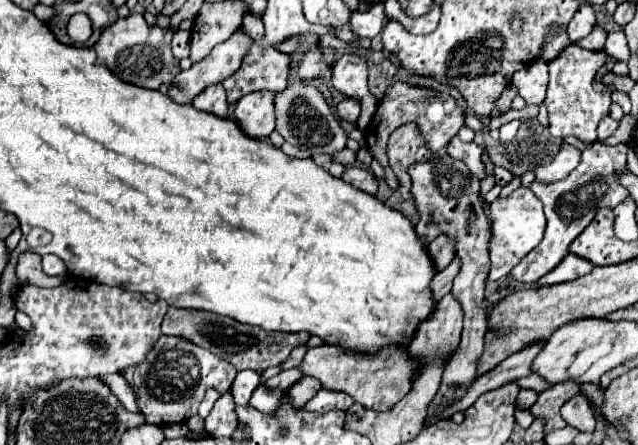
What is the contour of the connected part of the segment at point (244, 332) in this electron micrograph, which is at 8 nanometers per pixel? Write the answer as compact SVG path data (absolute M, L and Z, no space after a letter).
M169 307L169 311L167 311L167 315L163 319L163 335L185 337L187 341L193 341L195 345L201 345L203 349L209 349L213 355L229 361L237 371L277 367L289 357L289 353L295 347L307 345L307 341L309 341L309 333L305 333L305 331L299 331L299 333L265 331L261 327L237 323L231 317L221 317L221 315L215 315L215 313L209 313L209 311L177 309L177 307Z

